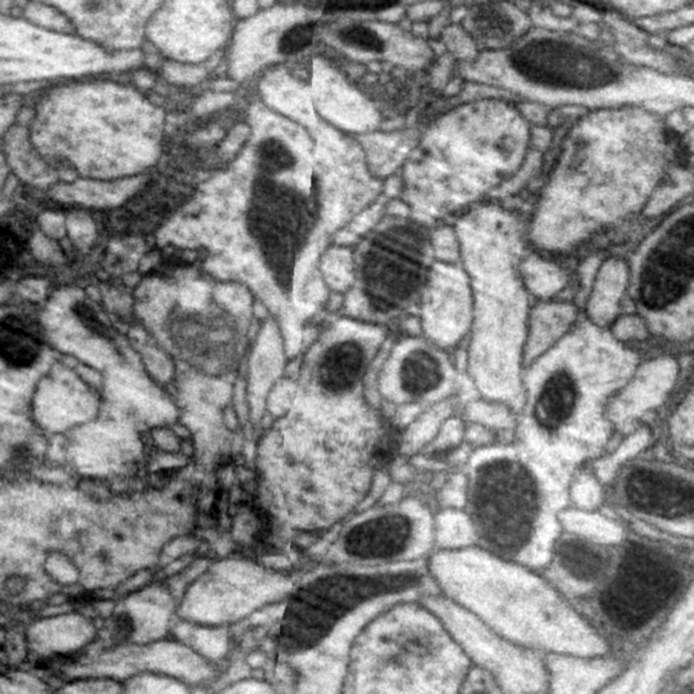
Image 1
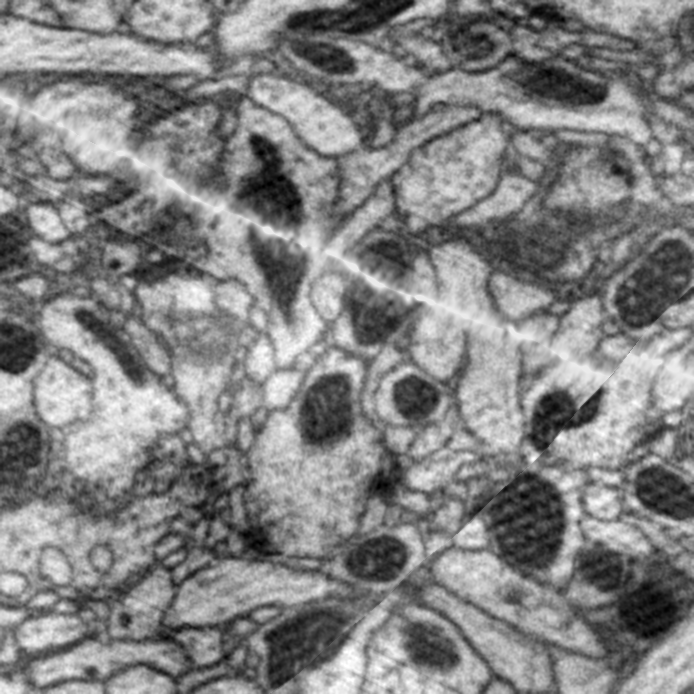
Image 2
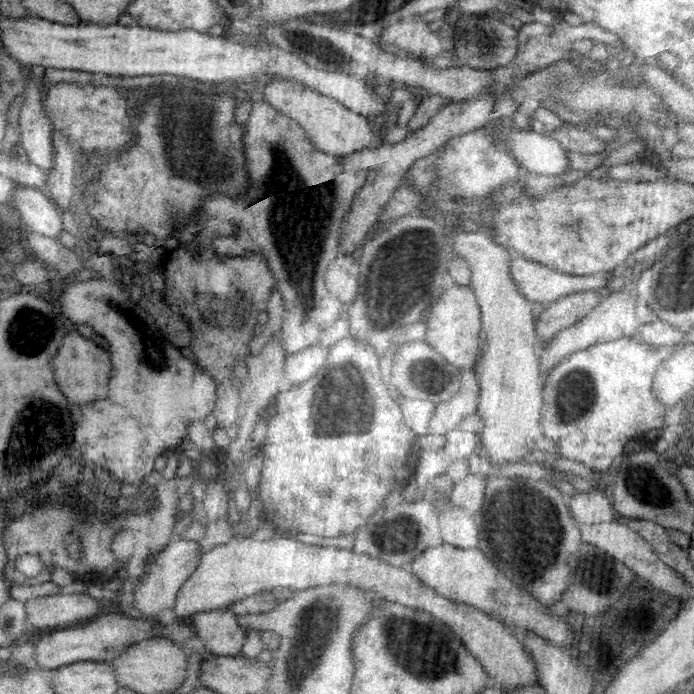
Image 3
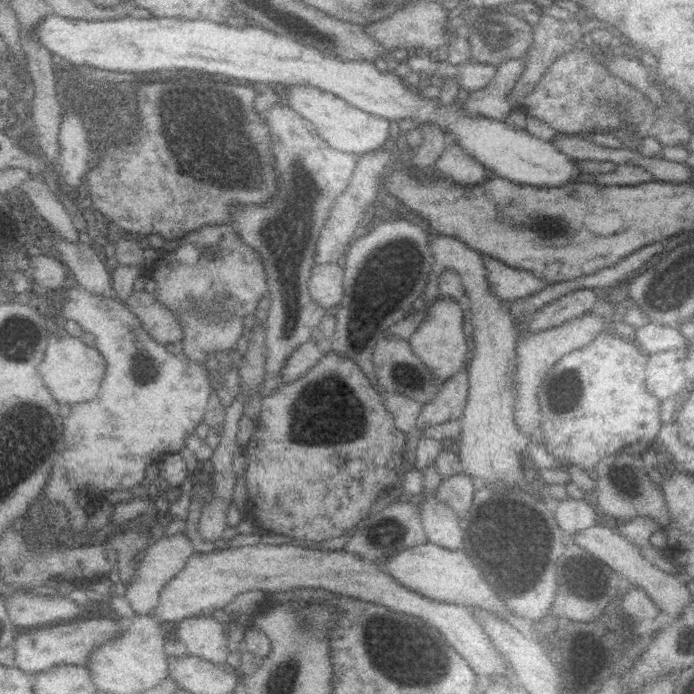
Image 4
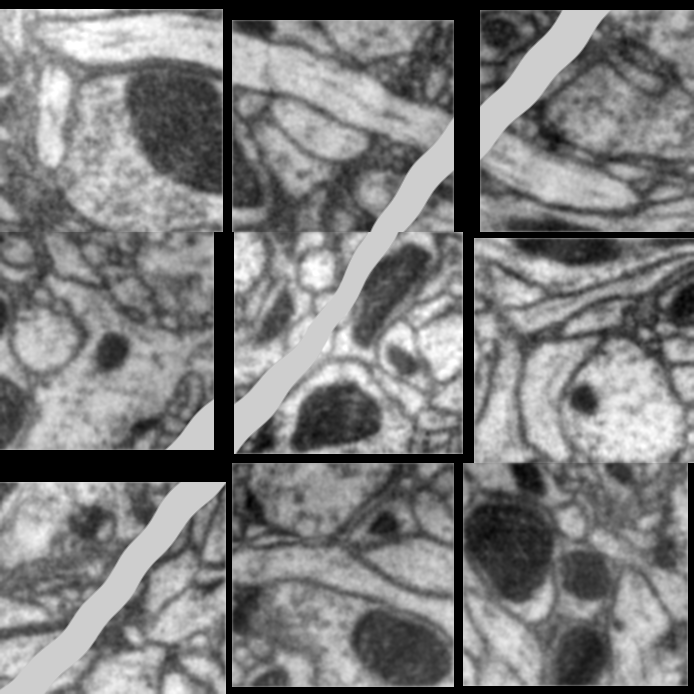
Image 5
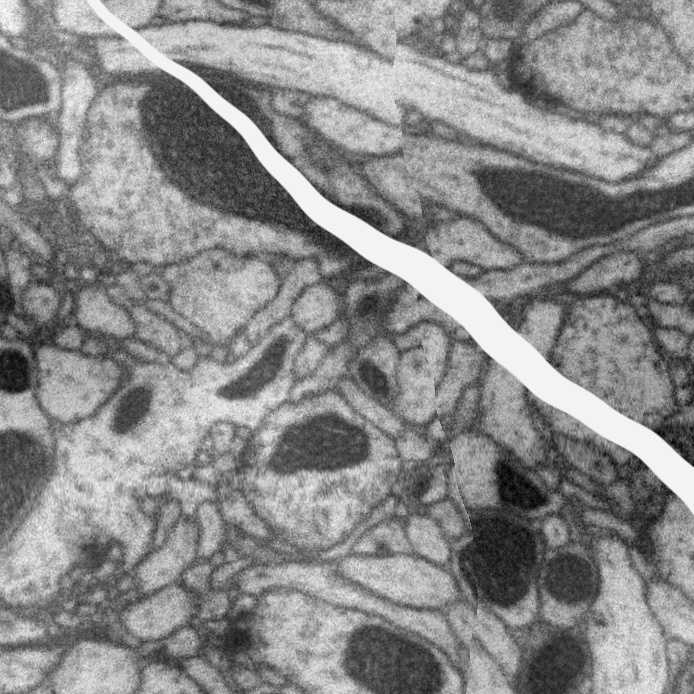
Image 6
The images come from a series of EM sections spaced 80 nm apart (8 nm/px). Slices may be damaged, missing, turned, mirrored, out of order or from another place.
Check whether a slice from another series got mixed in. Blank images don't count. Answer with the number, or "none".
none

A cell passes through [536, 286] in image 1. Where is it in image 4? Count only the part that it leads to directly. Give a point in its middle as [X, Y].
[511, 285]

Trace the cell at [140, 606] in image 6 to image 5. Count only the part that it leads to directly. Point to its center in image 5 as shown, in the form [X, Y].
[196, 610]

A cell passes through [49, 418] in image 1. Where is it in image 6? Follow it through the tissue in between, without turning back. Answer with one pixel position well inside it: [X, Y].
[71, 388]

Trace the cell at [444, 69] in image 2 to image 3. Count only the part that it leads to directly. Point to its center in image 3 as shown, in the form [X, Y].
[413, 34]

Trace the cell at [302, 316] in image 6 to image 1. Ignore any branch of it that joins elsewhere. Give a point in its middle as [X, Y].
[338, 268]

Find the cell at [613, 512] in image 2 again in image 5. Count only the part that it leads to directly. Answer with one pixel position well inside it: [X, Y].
[571, 521]

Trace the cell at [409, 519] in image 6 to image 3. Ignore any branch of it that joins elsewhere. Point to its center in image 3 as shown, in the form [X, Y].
[459, 530]

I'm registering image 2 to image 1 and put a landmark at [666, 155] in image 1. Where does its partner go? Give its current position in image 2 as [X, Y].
[645, 176]

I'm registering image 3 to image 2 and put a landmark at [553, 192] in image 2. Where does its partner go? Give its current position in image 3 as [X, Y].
[586, 181]

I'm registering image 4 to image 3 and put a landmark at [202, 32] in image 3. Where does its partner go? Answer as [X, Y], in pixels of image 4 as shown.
[215, 28]

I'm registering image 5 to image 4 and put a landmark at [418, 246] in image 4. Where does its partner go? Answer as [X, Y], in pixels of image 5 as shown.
[430, 245]

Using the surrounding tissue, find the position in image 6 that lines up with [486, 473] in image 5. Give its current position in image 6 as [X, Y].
[475, 479]

